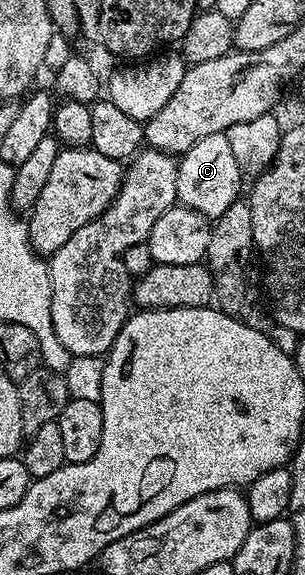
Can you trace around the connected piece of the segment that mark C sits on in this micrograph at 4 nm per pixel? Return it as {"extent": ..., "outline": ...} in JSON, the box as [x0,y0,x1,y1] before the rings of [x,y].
{"extent":[178,134,244,218],"outline":[[[212,134],[208,138],[200,138],[200,142],[181,153],[178,160],[178,204],[183,208],[203,212],[207,218],[217,218],[239,199],[238,191],[242,188],[242,180],[244,181],[244,174],[236,157],[232,155],[232,146],[228,146],[226,135]]]}

